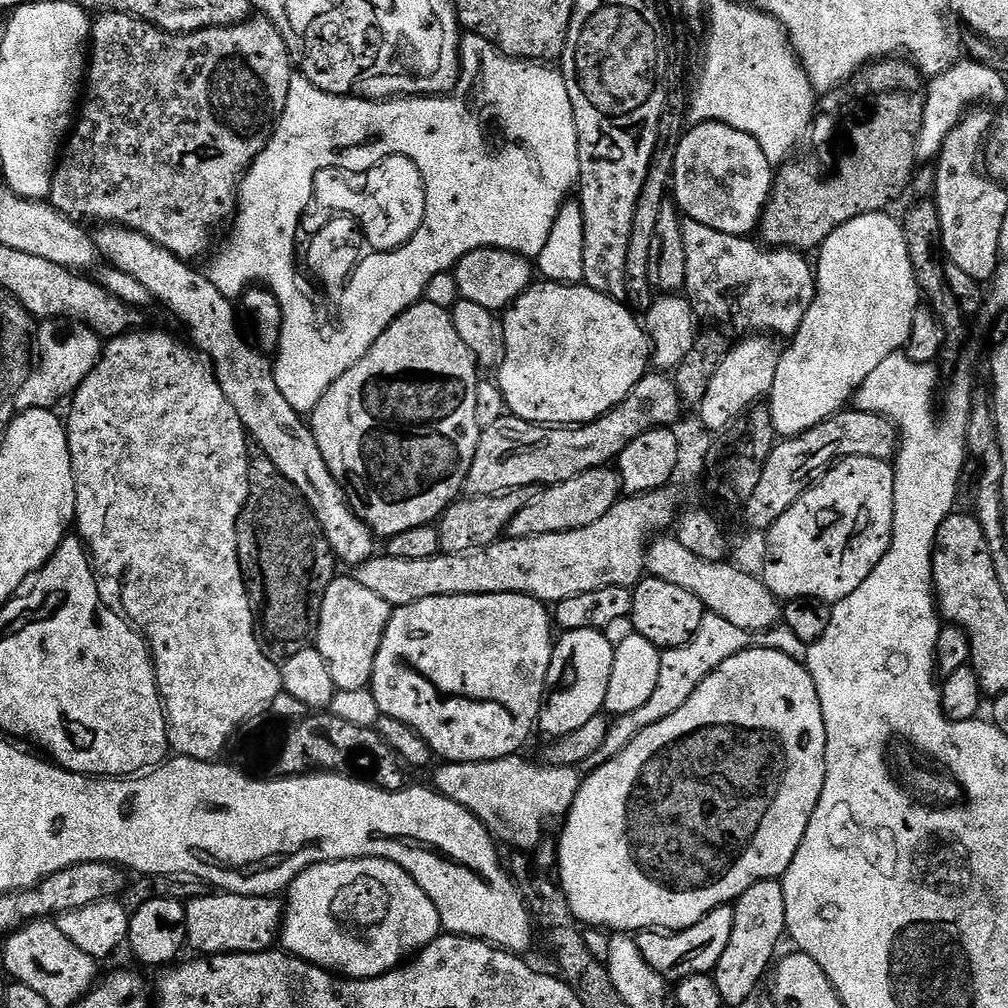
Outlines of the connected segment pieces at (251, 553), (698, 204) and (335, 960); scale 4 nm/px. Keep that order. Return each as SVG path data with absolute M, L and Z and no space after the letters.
M256 454L249 459L248 491L248 501L236 523L240 569L244 571L252 603L259 609L258 628L262 633L263 643L277 661L283 662L315 641L316 628L320 624L322 598L326 598L326 590L337 579L338 561L318 518L303 496L296 491L296 487L281 474L274 462L270 462L268 456Z
M706 122L692 124L685 131L672 163L670 192L687 219L722 230L722 234L748 238L760 227L773 179L774 165L750 134L722 122Z
M365 856L362 860L315 864L298 874L296 881L286 889L284 927L280 929L279 943L289 956L316 964L327 972L335 972L341 978L369 980L401 967L441 932L438 906L430 902L430 894L426 894L426 890L422 890L402 866Z

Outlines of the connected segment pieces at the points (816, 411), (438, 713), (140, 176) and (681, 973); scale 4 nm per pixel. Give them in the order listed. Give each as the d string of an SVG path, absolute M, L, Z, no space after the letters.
M871 212L850 218L818 249L820 261L814 264L816 273L816 297L802 318L800 329L791 337L792 344L780 353L778 374L774 374L774 386L767 401L772 411L772 421L777 437L801 436L806 430L818 426L826 418L845 407L855 397L856 391L866 382L866 377L890 354L901 351L912 333L912 323L917 308L921 307L920 288L914 278L914 266L906 251L904 225L891 213Z
M507 592L506 594L458 594L457 596L422 598L422 602L407 604L393 611L386 630L382 634L378 654L374 658L370 691L374 694L383 715L398 718L398 722L406 722L406 726L413 728L441 761L486 762L514 756L521 751L520 747L531 738L532 728L534 732L540 719L540 710L546 703L548 671L554 647L552 632L554 633L554 616L549 605L545 604L543 600L535 600L533 596L526 594Z
M102 12L99 13L91 21L90 24L90 59L86 64L86 95L83 97L82 103L78 108L78 119L75 121L74 127L71 129L70 135L67 137L66 143L62 148L62 155L59 157L56 165L56 172L52 176L52 195L50 203L56 211L68 216L77 222L85 222L84 220L100 220L101 225L112 226L116 225L122 228L132 228L135 232L141 232L143 236L149 236L155 244L161 244L166 250L173 252L178 259L189 262L195 261L195 256L200 256L212 244L212 239L216 236L216 231L219 230L220 224L227 225L233 219L234 213L238 207L238 193L240 191L240 181L244 175L248 173L248 168L255 162L265 146L268 145L268 139L272 137L272 131L276 128L276 123L280 120L282 110L286 110L286 98L290 94L290 82L294 75L292 69L293 53L288 47L288 43L282 38L282 34L278 34L278 30L272 25L267 18L256 14L251 18L243 20L241 24L231 24L225 28L203 28L197 32L167 32L158 26L148 24L144 20L136 20L133 16L127 16L121 12Z
M734 907L716 908L708 916L689 928L679 930L657 930L644 928L635 933L638 949L642 957L668 982L679 982L691 976L715 973L722 954L730 942L734 930Z

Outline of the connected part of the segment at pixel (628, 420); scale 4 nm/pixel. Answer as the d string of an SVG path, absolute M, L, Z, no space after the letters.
M667 375L643 376L618 406L589 424L549 426L531 424L505 414L498 422L482 429L470 474L464 483L468 496L494 496L514 488L561 484L586 470L594 470L619 461L622 450L642 434L655 428L675 425L680 416L680 392Z

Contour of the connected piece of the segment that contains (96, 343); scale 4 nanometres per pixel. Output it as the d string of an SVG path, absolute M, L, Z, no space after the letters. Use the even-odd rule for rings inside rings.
M64 318L50 320L47 321L46 326L37 327L34 339L37 349L43 355L39 357L39 363L35 365L32 377L26 382L26 386L22 386L16 403L21 409L46 408L52 410L57 407L55 404L63 396L65 398L71 397L80 387L81 382L92 373L97 360L102 355L102 340L95 332L86 330L83 324L69 322ZM46 328L49 328L49 330ZM55 332L65 332L66 335L73 336L72 344L56 344ZM44 353L52 354L46 357Z

